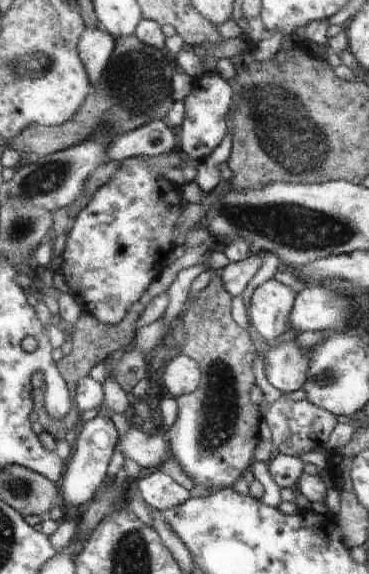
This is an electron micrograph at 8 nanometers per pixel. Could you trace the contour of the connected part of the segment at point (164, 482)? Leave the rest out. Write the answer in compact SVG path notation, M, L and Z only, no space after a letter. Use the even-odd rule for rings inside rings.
M160 470L137 479L137 490L150 509L164 511L179 506L191 498L190 492Z

